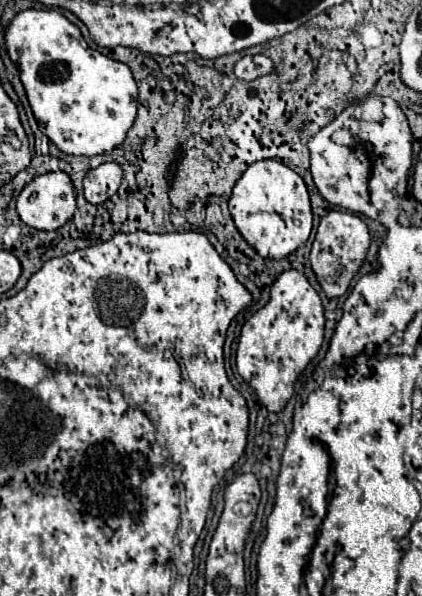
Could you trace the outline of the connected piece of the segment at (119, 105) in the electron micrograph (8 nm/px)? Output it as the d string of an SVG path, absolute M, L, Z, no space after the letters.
M27 9L17 13L7 27L5 43L11 61L19 67L21 83L25 87L33 115L39 123L39 131L45 133L63 153L95 157L117 149L125 141L125 135L137 115L139 95L131 69L125 63L91 49L83 39L79 27L55 9Z

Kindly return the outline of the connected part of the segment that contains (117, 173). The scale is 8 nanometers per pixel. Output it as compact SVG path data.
M103 163L97 169L91 169L83 179L85 199L93 205L99 205L113 197L121 185L123 169L117 163Z

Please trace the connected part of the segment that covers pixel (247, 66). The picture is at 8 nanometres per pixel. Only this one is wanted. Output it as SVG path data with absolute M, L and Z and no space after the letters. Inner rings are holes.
M247 55L235 63L235 75L243 81L253 81L267 73L275 73L275 67L273 67L273 61L265 55L257 55L257 57Z

